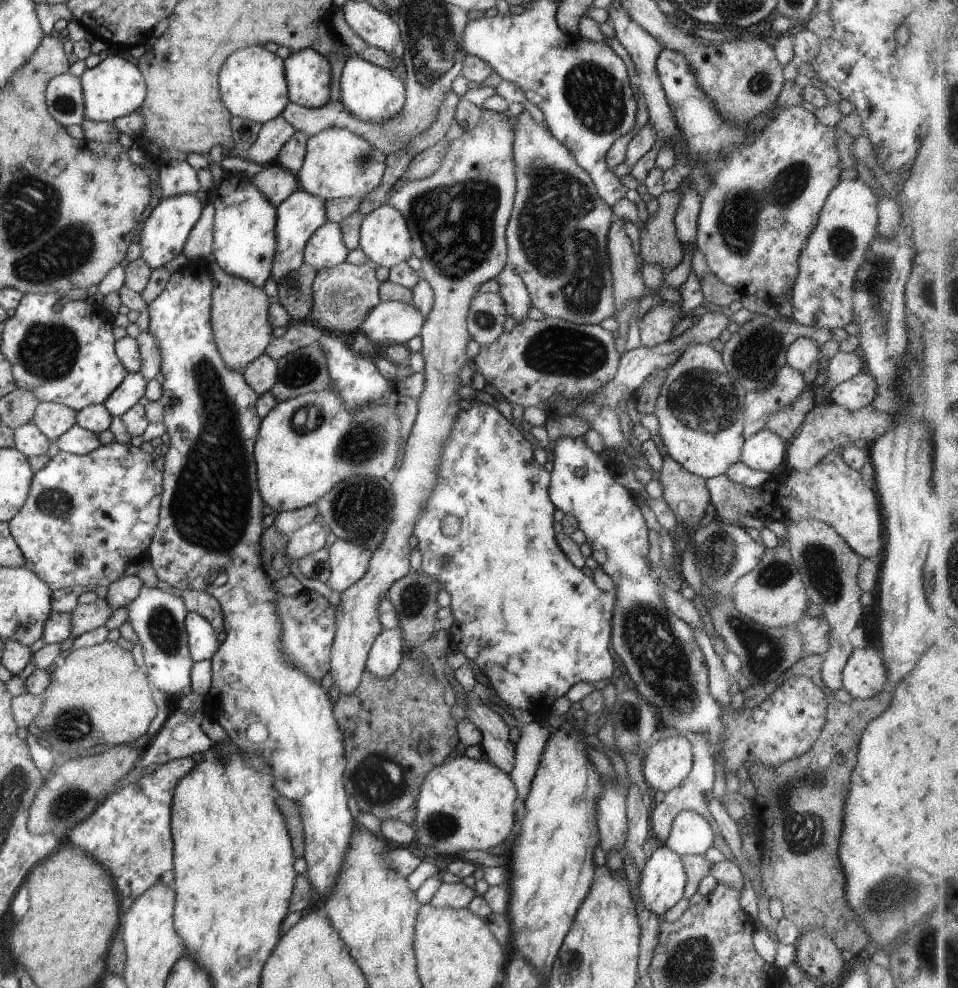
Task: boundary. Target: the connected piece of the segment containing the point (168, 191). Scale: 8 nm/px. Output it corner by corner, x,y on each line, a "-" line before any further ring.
170,161
159,170
162,199
182,193
197,193
202,190
198,181
198,171
188,161

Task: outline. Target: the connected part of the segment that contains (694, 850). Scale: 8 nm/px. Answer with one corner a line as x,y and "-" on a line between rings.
682,809
673,820
665,846
676,854
702,855
712,846
714,832
709,820
690,809

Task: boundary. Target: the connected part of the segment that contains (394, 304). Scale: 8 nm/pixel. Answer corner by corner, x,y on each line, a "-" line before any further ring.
380,301
372,309
357,332
364,332
377,342
380,353
388,342
406,344
420,334
425,316
412,304
398,301

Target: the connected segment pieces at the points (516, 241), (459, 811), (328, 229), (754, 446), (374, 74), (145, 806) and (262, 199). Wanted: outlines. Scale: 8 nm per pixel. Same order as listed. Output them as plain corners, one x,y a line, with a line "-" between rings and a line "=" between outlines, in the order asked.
522,111
518,116
507,112
506,116
510,116
509,123
514,133
513,157
516,163
515,171
517,180
515,201
507,231
505,232
508,260
514,266
516,274
520,275
520,278
524,281
531,296
532,307
542,310
546,317
562,319
579,325
599,325
605,318
615,314
613,276
607,253
607,234
611,224
614,222
612,208
600,198
596,185
593,183
590,175
576,162
570,151
546,127
534,121
534,118
528,111
=
459,754
446,764
440,763
432,767
425,774
415,802
415,821
412,828
416,830
420,844
424,844
423,851
427,851
426,846
432,846
430,853
434,855
449,854
456,857
466,851
497,851
514,826
516,812
513,802
516,798
517,790
509,774
484,757
477,760
=
328,221
312,234
303,250
303,262
316,270
335,267
346,261
349,250
344,244
341,224
=
764,427
744,441
740,461
754,470
770,473
783,463
788,449
788,441
=
352,54
344,65
341,77
340,102
364,122
383,123
395,117
403,109
406,102
404,79
386,67
364,60
362,56
=
184,757
181,759
171,760
170,762
160,765
156,771
151,774
142,774
133,780
128,785
124,785
119,790
104,794
103,798
97,802
94,802
95,809
90,816
87,816
81,823
73,826
67,834
66,841
71,842
73,845
79,846
82,850
85,850
89,855
92,855
106,870
110,871
115,887
118,890
118,894
123,898
124,896
132,896
132,898
138,898
148,887
155,885
156,883
169,883
173,882
175,872
173,871
173,836
171,833
171,816
172,816
172,799
173,790
177,785
177,782
196,764
196,757
=
226,173
214,192
215,219
213,234
212,260
215,260
225,273
250,281
257,287
263,287
271,276
273,257
277,242
275,235
277,206
274,206
251,181
247,174

